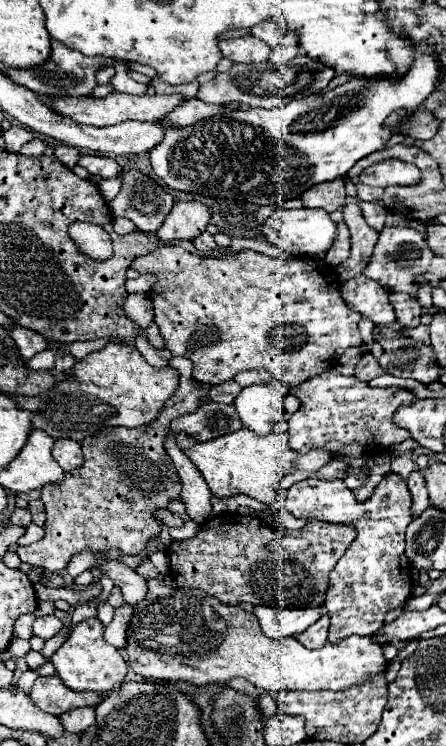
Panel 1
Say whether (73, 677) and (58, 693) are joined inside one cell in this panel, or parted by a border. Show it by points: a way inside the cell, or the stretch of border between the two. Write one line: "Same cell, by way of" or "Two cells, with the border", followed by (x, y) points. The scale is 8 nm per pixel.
Two cells, with the border (57, 675), (62, 679), (62, 682), (64, 682), (64, 684), (68, 686), (68, 688), (71, 688), (73, 691), (92, 691), (106, 694)

